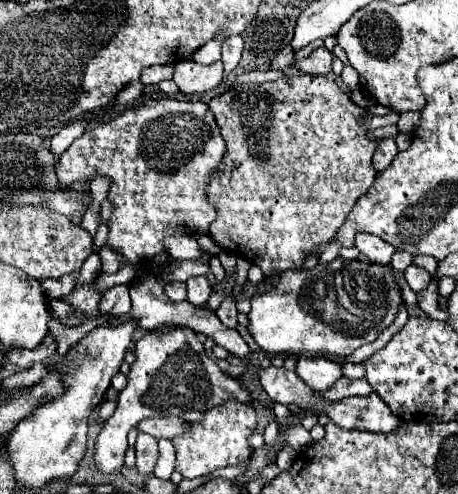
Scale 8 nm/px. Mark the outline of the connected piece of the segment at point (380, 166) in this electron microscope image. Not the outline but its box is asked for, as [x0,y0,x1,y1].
[374,138,398,172]

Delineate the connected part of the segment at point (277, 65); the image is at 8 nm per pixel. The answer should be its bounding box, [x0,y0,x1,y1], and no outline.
[270,46,294,70]

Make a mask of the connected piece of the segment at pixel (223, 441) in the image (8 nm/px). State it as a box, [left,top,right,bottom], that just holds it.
[174,402,256,478]

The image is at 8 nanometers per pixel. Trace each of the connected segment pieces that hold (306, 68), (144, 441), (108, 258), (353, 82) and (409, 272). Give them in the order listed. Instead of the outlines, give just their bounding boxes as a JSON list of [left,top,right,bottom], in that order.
[[294,48,332,74],[134,432,158,474],[100,248,122,274],[342,64,358,90],[404,266,432,294]]

